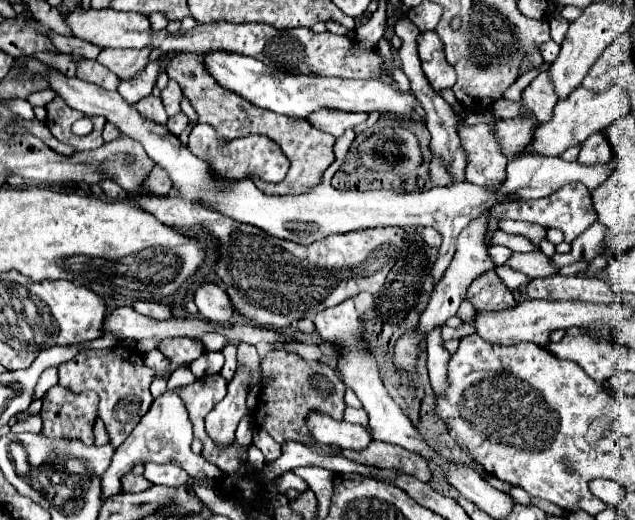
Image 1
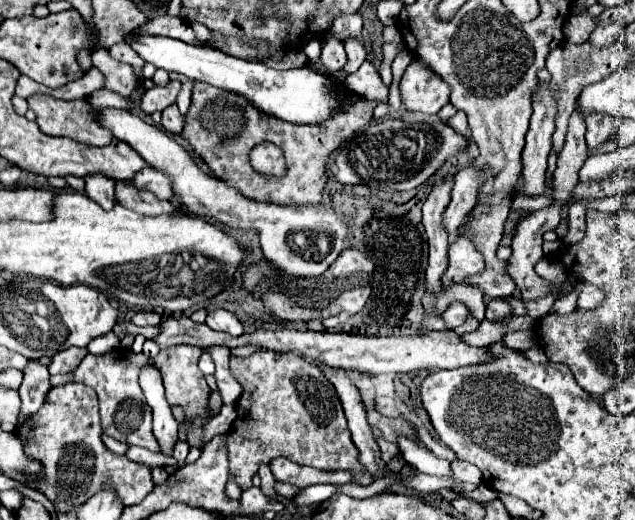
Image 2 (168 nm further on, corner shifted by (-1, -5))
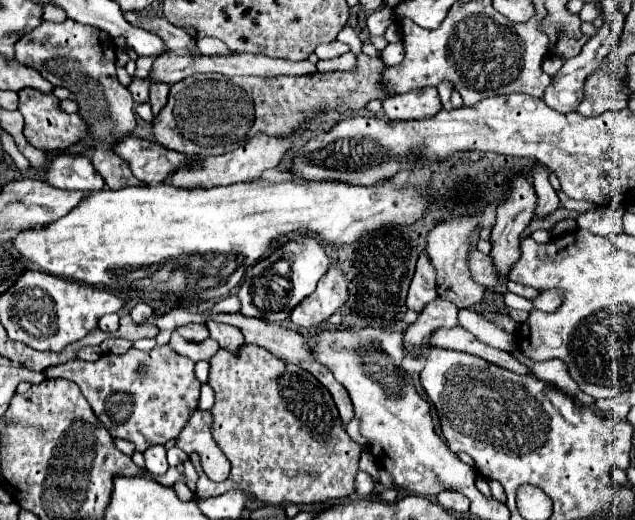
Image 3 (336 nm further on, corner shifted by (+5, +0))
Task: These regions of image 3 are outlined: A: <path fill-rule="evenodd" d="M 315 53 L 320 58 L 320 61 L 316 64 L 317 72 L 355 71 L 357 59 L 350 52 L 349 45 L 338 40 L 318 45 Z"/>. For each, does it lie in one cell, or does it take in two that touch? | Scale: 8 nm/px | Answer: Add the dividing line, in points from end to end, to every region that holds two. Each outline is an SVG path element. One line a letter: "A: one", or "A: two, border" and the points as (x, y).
A: two, border (349, 52), (344, 52), (333, 58), (320, 60)

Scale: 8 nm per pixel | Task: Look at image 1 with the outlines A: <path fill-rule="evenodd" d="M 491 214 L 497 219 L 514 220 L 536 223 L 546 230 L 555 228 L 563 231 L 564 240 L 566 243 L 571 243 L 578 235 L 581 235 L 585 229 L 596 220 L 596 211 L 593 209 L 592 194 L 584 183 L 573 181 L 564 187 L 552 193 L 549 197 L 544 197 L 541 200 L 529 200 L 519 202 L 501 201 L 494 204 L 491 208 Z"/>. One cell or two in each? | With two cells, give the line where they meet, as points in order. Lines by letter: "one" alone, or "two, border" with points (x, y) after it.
A: one

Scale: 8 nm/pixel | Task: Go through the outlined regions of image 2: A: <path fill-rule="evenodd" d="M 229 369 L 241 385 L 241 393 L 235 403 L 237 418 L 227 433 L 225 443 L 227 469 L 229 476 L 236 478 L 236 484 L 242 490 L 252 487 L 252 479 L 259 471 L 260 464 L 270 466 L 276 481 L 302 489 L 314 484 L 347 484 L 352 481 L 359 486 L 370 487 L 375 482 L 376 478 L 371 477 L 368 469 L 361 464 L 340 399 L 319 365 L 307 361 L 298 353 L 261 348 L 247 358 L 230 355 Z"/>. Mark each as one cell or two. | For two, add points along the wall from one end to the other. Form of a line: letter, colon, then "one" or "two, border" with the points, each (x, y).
A: two, border (268, 464), (275, 457), (282, 456), (332, 473), (346, 470), (353, 480)

